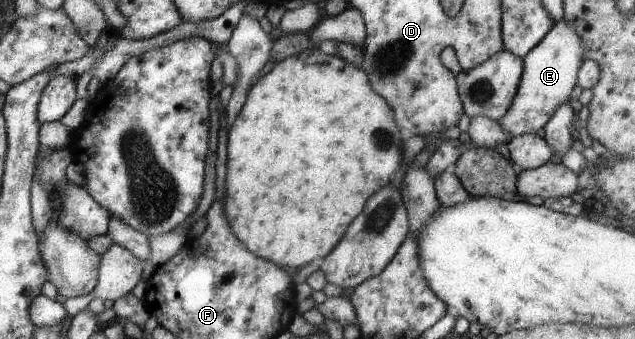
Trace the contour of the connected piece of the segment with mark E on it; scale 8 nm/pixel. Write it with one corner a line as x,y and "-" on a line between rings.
564,17
545,35
544,40
524,58
524,74
517,95
503,118
498,120
500,129
511,136
537,134
552,120
557,109
570,99
583,66
585,47
581,35

